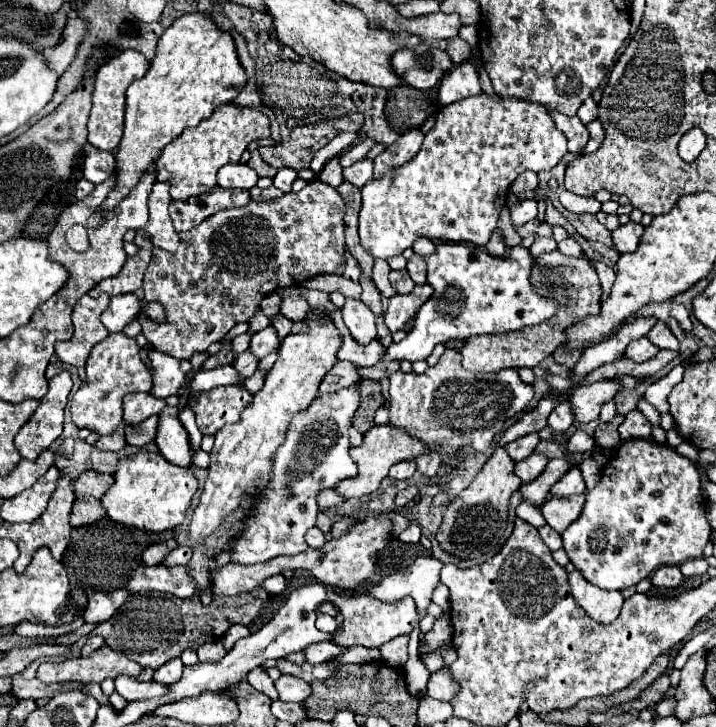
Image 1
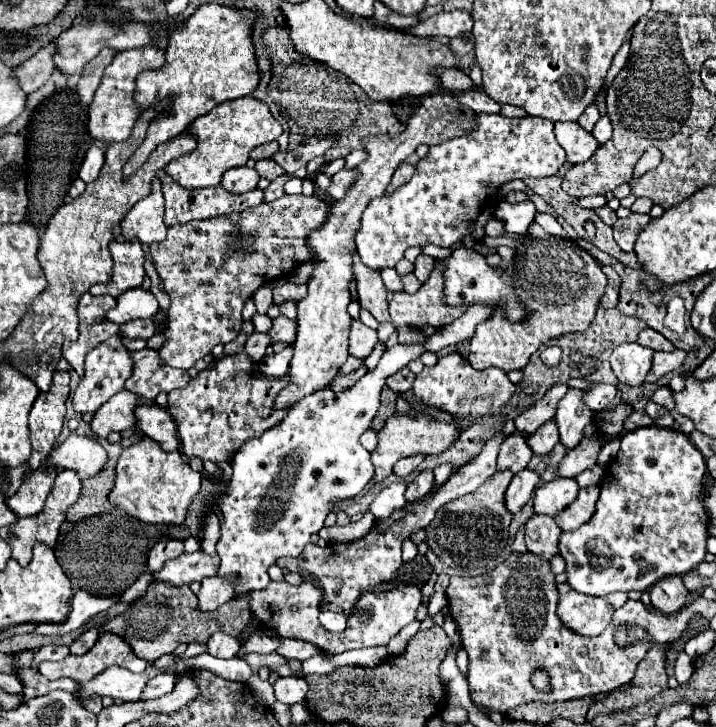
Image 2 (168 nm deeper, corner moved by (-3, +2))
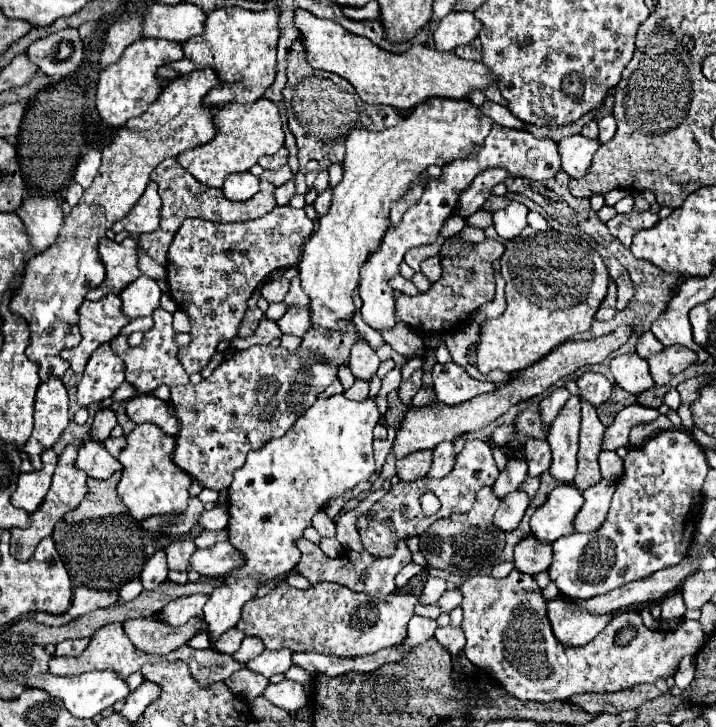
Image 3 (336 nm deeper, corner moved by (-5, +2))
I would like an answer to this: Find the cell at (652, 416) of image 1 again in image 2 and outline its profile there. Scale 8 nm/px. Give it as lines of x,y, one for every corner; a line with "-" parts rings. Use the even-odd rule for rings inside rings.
662,386
662,388
658,388
656,392
654,392
654,396
652,396
652,402
656,402
656,404
660,404
660,406
664,406
664,408
668,408
668,410
674,410
674,396
672,396
672,390
668,388
668,386

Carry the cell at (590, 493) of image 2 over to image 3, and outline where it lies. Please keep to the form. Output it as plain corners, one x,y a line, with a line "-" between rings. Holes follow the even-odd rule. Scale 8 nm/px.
600,480
598,484
584,490
584,506
574,518
574,532
594,532
600,528
608,514
610,498
614,494
614,482

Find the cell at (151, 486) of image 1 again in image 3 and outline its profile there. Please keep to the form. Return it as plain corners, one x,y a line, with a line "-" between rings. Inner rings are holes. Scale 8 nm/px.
138,424
128,436
128,446
120,454
124,466
118,482
118,496
136,520
146,520
158,514
176,514
186,510
192,476
182,472
172,460
176,440
160,432
154,424

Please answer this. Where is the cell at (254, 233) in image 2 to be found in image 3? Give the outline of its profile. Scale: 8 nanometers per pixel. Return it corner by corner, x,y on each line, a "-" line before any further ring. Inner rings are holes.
276,206
270,214
258,220
244,220
244,222
208,222
200,218
188,218
176,232
166,258
166,280
170,288
170,296
176,302
178,310
186,312
192,324
190,330
190,344
178,350
178,362
182,364
188,374
200,372
212,354
217,351
218,342
232,340
238,332
244,312
248,310
246,300
250,294
266,280
266,276
280,268
296,266
302,254
302,244
314,232
314,220
306,216
306,212
292,206

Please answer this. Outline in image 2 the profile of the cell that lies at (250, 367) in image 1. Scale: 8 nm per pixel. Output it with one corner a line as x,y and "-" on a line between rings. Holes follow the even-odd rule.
252,332
246,340
246,352
252,354
252,360
260,362
266,354
266,348
272,344
272,338
268,334
262,334
262,332

